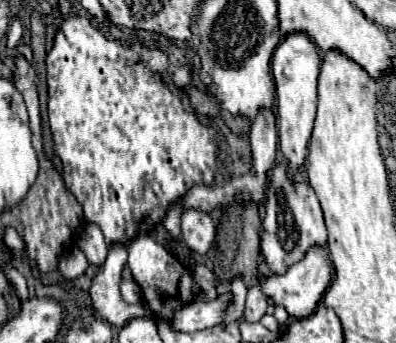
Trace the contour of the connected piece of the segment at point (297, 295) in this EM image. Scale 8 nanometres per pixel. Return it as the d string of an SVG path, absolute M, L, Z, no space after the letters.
M313 245L307 255L289 267L285 275L271 275L263 281L263 293L275 301L275 305L283 305L291 317L307 317L315 311L317 303L323 297L323 291L331 283L331 261L329 251L323 245Z

